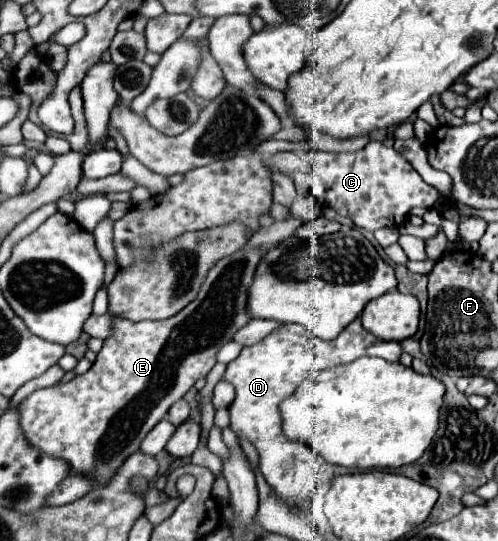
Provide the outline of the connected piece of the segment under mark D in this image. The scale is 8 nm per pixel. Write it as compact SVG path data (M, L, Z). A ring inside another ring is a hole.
M355 319L351 325L347 325L333 341L323 341L301 325L281 325L257 345L243 347L241 355L227 365L223 379L229 381L237 391L237 397L229 407L231 429L245 435L255 445L267 485L289 509L299 507L315 489L321 459L307 445L289 441L283 435L279 403L289 397L311 373L347 365L365 355L399 361L401 347L397 341L383 341L371 335L367 329L363 329L361 319Z

